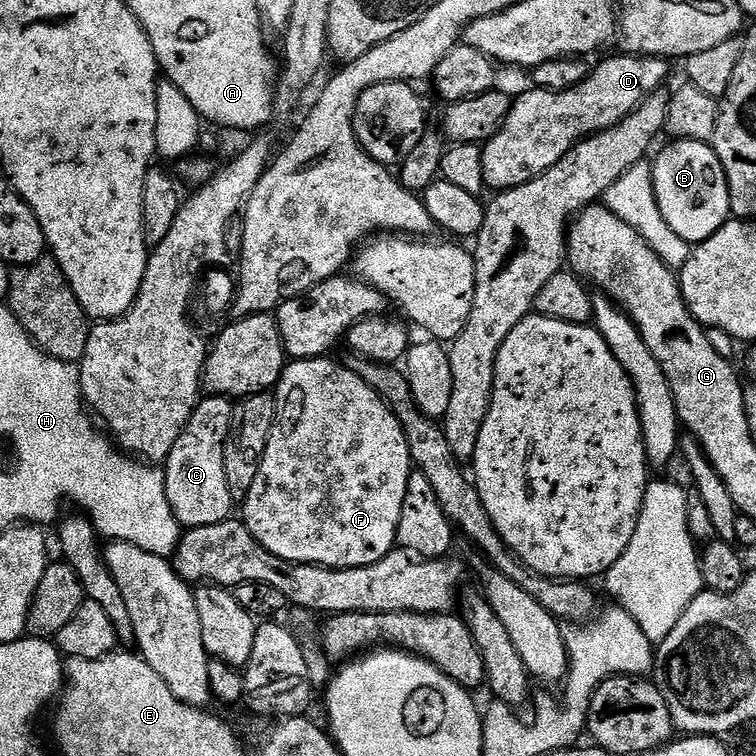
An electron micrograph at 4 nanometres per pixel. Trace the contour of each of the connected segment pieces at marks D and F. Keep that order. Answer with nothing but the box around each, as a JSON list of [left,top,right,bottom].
[[482,54,668,190],[242,358,414,568]]

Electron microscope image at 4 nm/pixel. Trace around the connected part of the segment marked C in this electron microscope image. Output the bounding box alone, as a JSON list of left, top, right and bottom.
[163,395,234,529]

